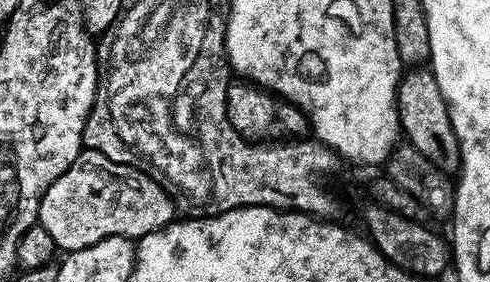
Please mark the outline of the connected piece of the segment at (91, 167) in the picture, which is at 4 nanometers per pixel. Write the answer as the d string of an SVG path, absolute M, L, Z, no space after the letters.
M84 150L73 161L73 165L69 165L69 169L61 173L61 177L57 177L57 181L49 185L49 189L41 197L38 226L53 237L56 248L63 253L97 245L97 241L114 235L137 241L142 235L148 235L159 227L166 227L176 218L175 207L167 194L168 188L146 170L126 163L114 163L104 155Z

